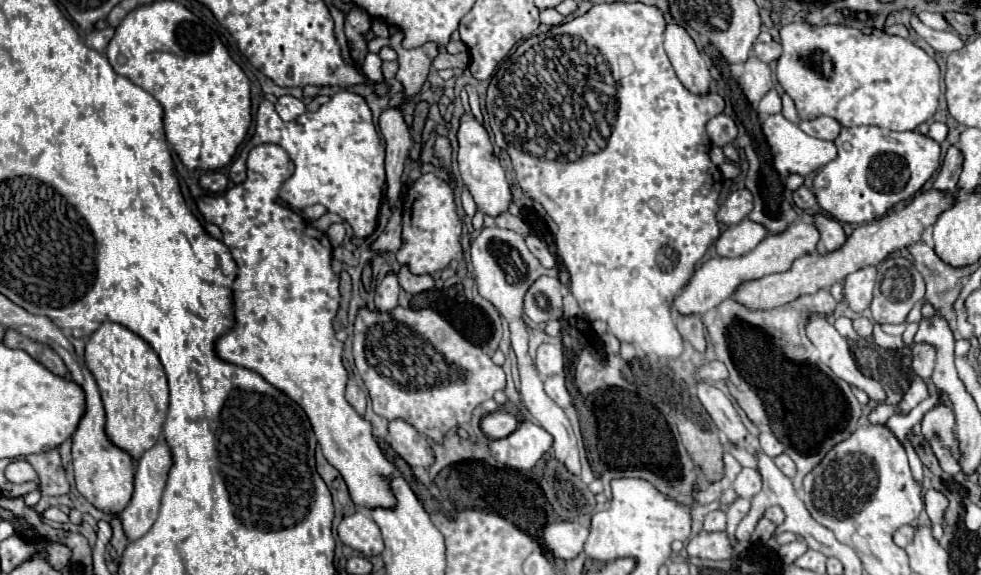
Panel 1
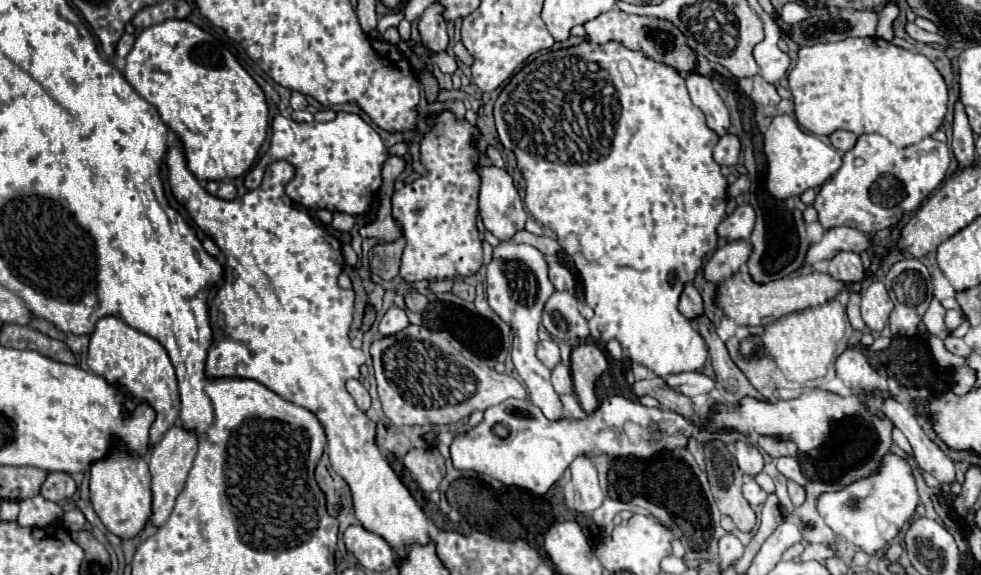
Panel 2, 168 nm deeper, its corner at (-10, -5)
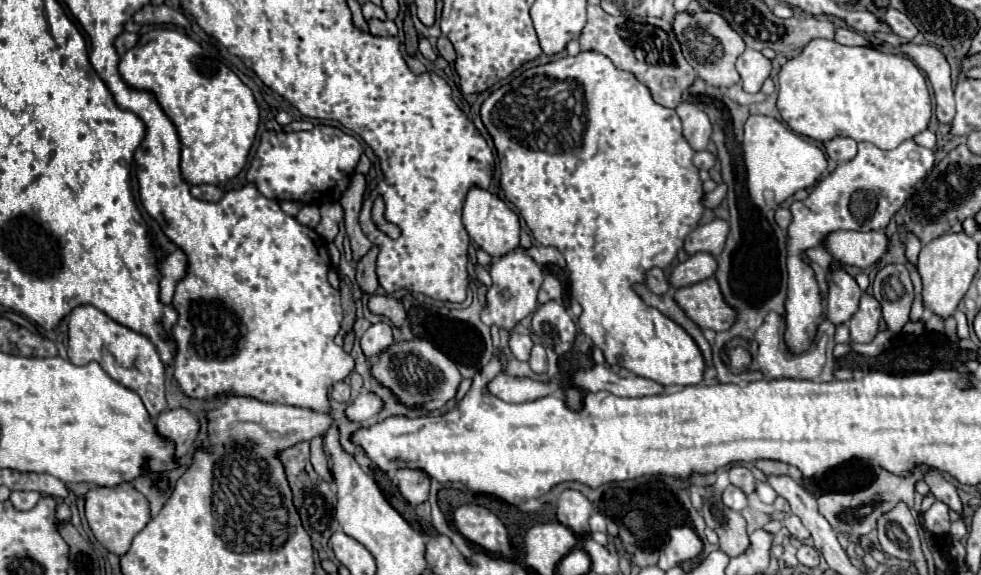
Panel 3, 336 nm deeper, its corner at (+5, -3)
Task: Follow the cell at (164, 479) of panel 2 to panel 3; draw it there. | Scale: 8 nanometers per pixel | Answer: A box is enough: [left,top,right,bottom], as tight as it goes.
[156,408,200,458]

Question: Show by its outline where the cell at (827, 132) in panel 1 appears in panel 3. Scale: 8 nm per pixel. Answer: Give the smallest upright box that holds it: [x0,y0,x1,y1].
[824,138,858,164]

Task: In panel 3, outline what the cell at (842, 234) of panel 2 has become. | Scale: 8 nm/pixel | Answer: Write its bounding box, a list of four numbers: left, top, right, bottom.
[826,230,888,266]

